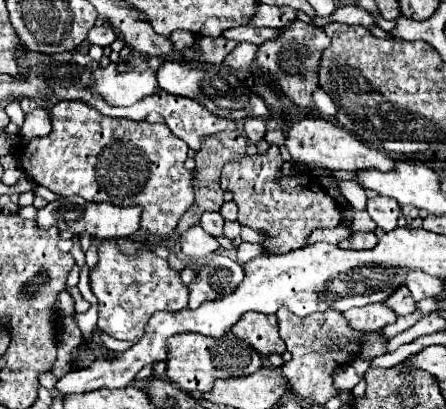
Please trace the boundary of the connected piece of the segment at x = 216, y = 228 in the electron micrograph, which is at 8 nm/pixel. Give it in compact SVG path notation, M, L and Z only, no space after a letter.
M206 213L206 215L202 215L200 225L212 237L222 237L224 235L224 219L222 219L220 213Z

